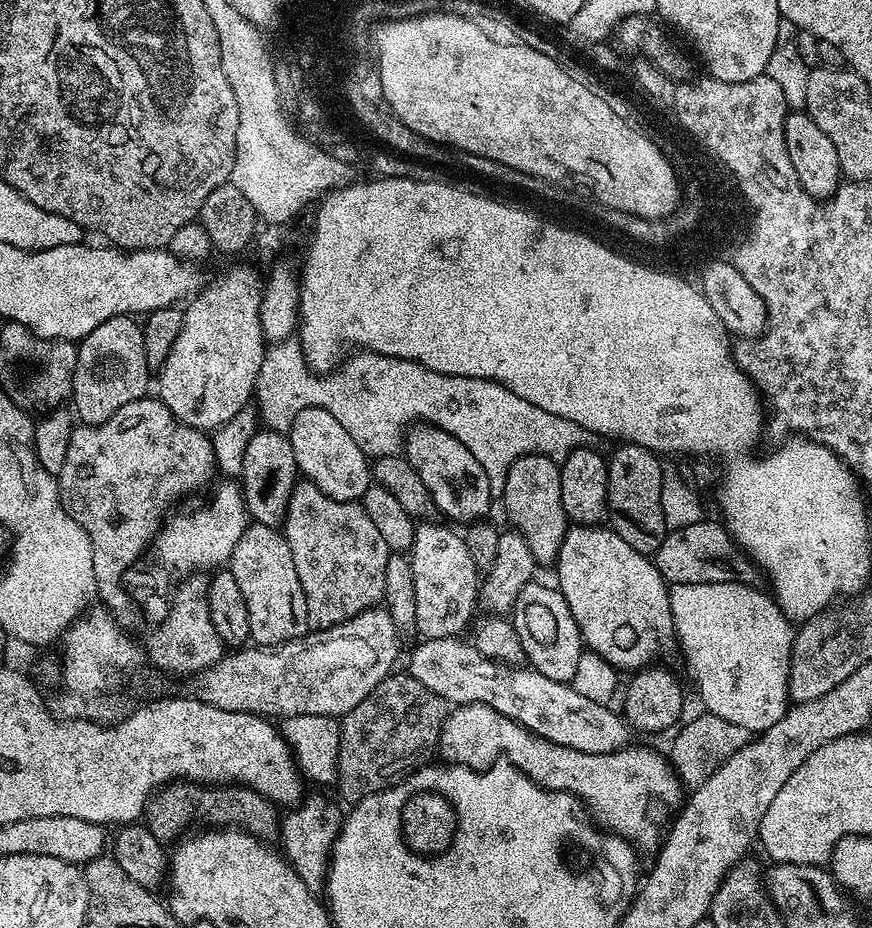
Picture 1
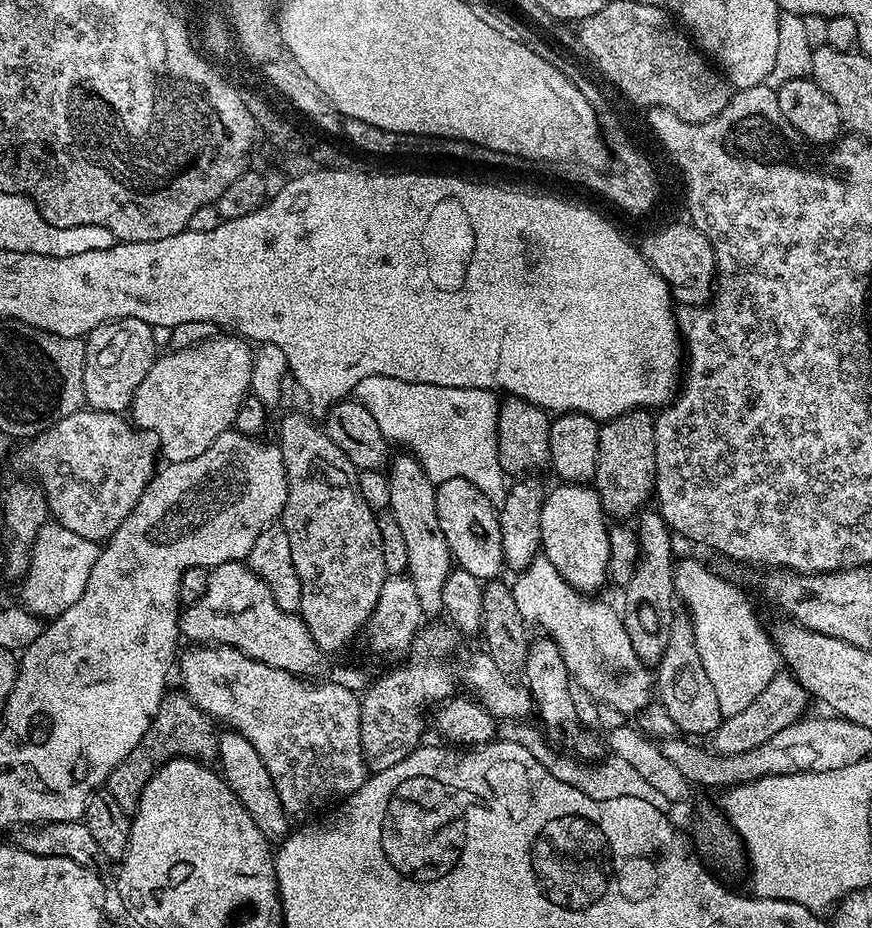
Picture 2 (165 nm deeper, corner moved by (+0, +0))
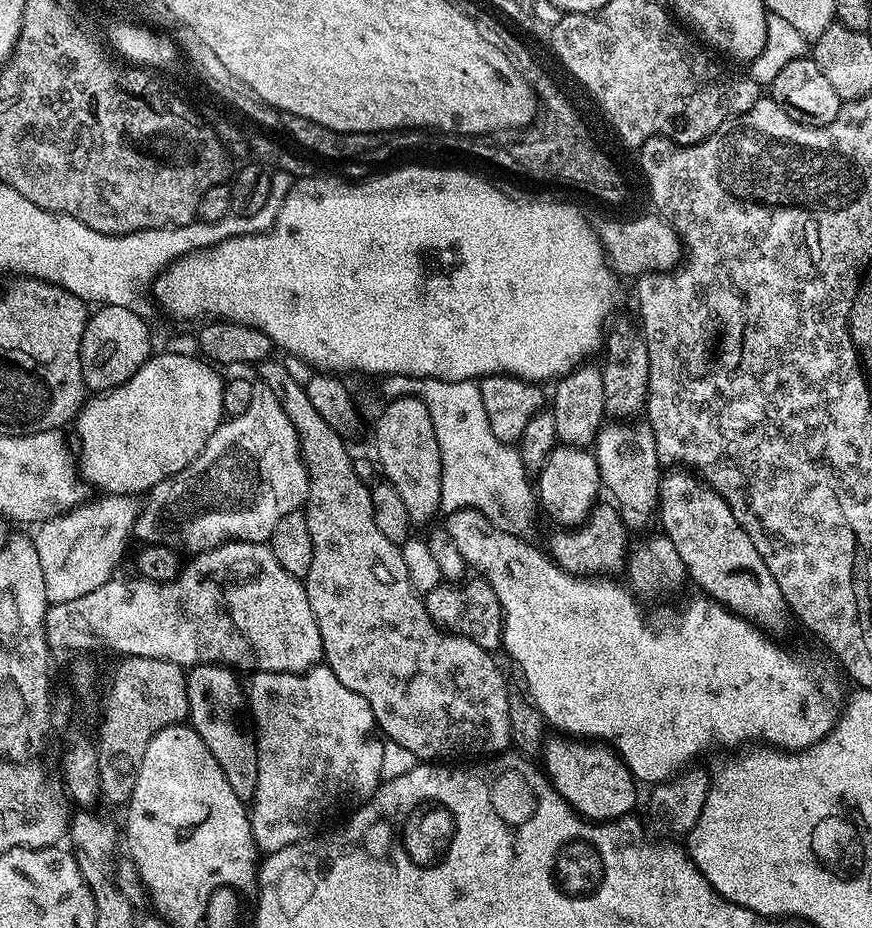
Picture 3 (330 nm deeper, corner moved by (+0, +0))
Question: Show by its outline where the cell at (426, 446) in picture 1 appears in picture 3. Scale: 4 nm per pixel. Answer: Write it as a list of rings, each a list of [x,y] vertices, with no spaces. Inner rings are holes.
[[[459,508],[457,512],[449,512],[446,519],[448,519],[446,527],[458,546],[458,554],[462,554],[469,569],[477,568],[480,571],[477,573],[483,580],[490,582],[494,594],[498,594],[500,609],[504,611],[503,651],[506,650],[512,655],[512,660],[516,663],[521,678],[524,679],[523,691],[540,712],[545,725],[557,733],[567,734],[572,738],[587,738],[589,741],[603,742],[611,746],[625,766],[632,771],[632,777],[641,785],[655,786],[672,779],[678,770],[691,765],[693,763],[691,760],[699,752],[706,751],[711,744],[739,749],[744,746],[739,744],[744,744],[747,740],[756,740],[752,742],[763,742],[777,750],[803,750],[823,740],[838,722],[838,709],[842,704],[838,677],[824,676],[820,680],[819,674],[802,657],[787,652],[782,645],[772,641],[775,639],[767,631],[761,630],[751,620],[737,616],[735,612],[729,612],[724,605],[716,603],[715,600],[711,598],[692,600],[681,612],[676,612],[673,616],[670,609],[660,608],[656,616],[644,617],[639,602],[635,600],[637,597],[623,583],[620,585],[619,579],[585,578],[570,574],[552,563],[547,555],[542,552],[540,554],[532,545],[527,544],[529,542],[527,539],[512,536],[501,528],[496,528],[485,516],[472,508]]]

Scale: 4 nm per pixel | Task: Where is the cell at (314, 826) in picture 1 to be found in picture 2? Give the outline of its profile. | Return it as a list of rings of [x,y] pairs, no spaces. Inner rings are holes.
[[[224,730],[219,733],[218,742],[218,768],[222,773],[224,781],[230,786],[230,790],[246,806],[246,814],[254,818],[258,830],[268,837],[269,841],[279,842],[288,835],[290,831],[290,817],[282,802],[278,798],[278,790],[274,790],[274,782],[254,746],[242,738],[240,732]]]

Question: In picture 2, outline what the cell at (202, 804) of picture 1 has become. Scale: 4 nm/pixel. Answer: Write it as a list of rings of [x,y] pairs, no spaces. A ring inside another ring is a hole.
[[[183,690],[165,691],[162,702],[158,706],[158,714],[150,722],[150,730],[142,734],[142,742],[126,754],[126,758],[114,770],[108,779],[106,790],[122,806],[122,810],[129,814],[135,813],[142,790],[146,782],[168,760],[174,760],[177,756],[187,756],[190,760],[212,762],[219,757],[217,725],[212,717],[207,716],[198,705],[188,697]]]

